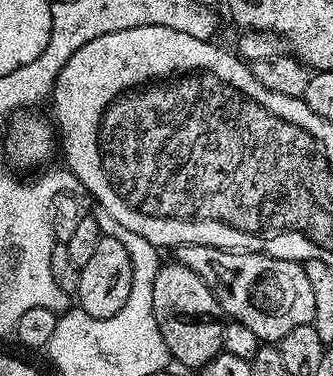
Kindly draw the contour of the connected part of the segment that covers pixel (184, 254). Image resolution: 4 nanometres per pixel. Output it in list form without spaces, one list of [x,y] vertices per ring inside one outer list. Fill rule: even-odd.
[[[179,245],[173,250],[173,260],[179,265],[188,267],[208,283],[212,295],[220,303],[223,314],[227,318],[244,323],[256,334],[259,342],[277,343],[282,340],[292,327],[311,324],[316,311],[316,295],[312,291],[312,283],[308,283],[305,268],[297,261],[285,261],[270,257],[267,253],[244,253],[237,249],[217,249],[207,245]]]

